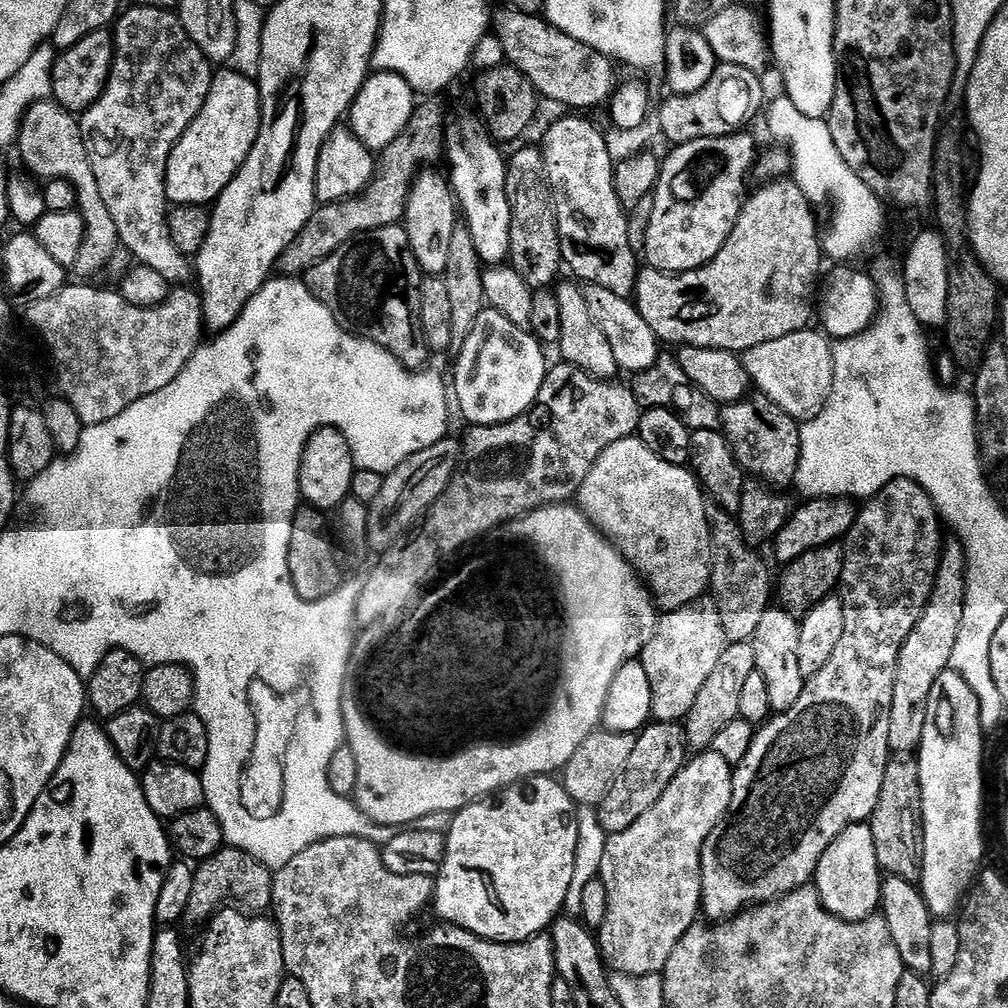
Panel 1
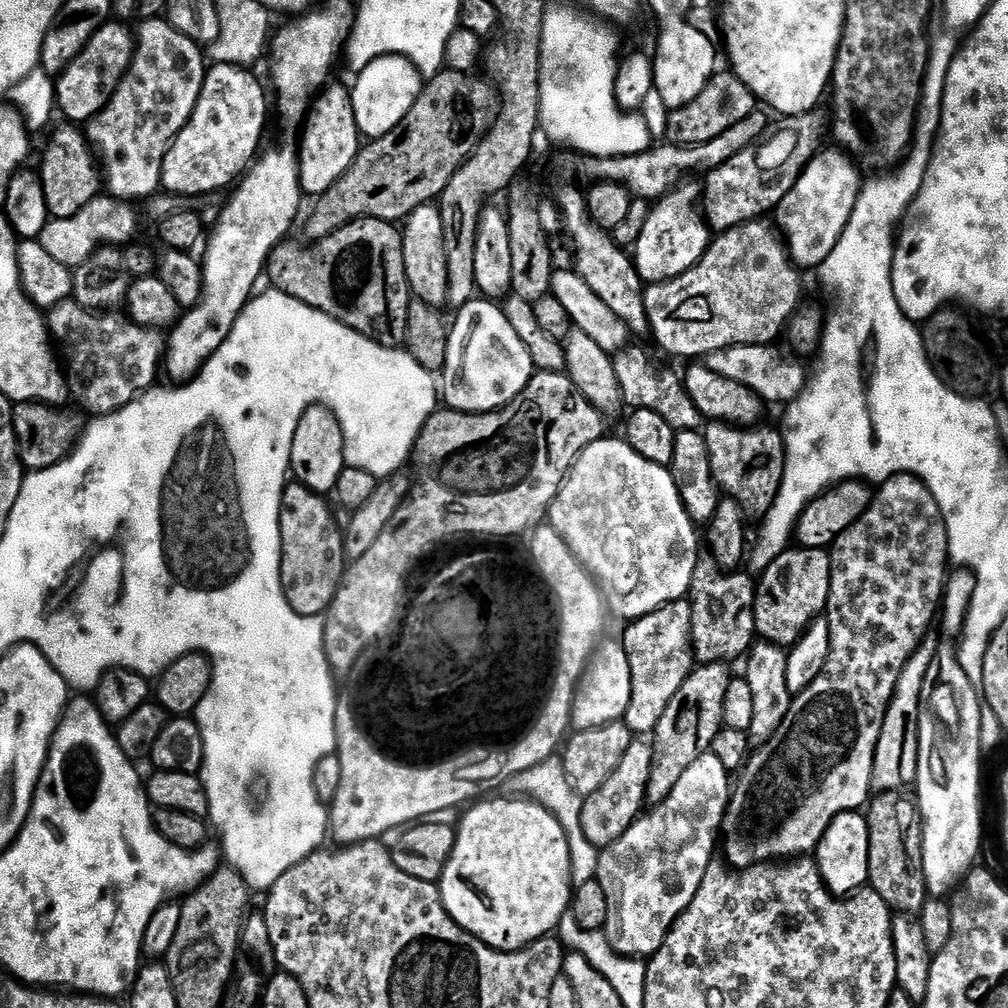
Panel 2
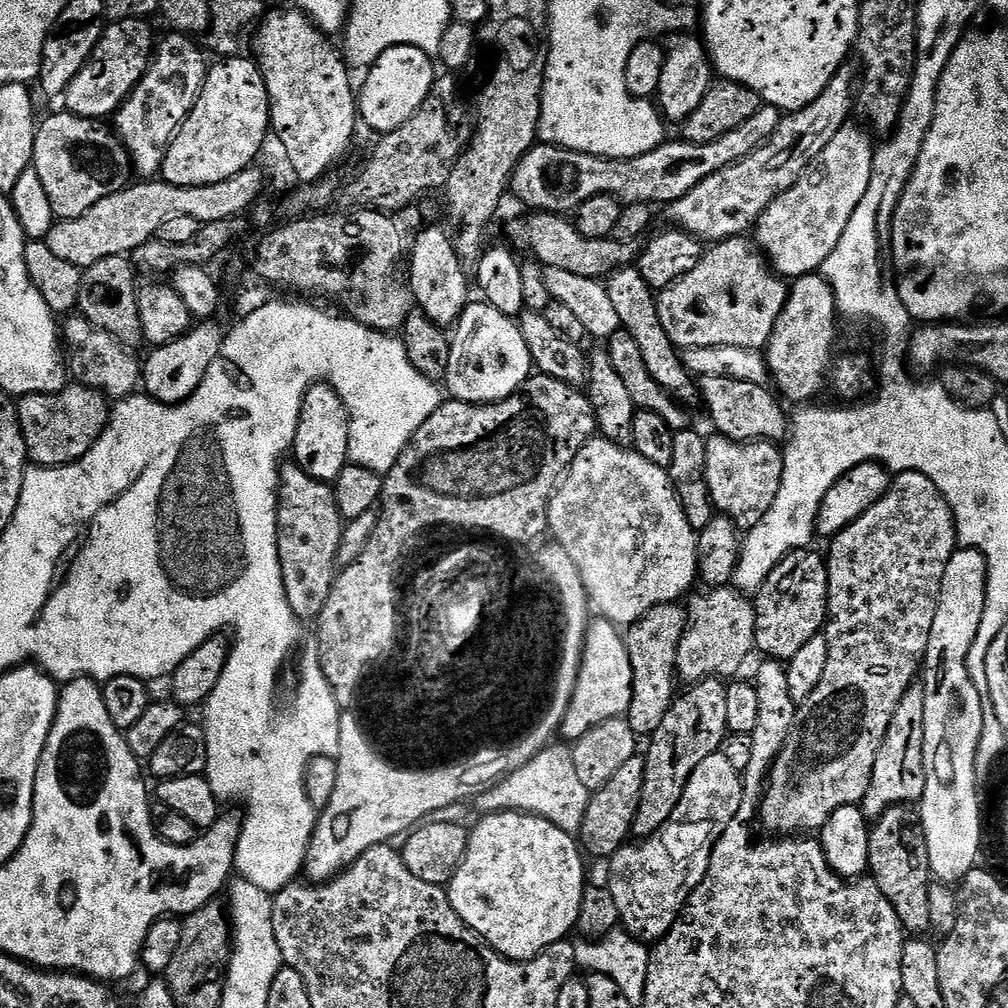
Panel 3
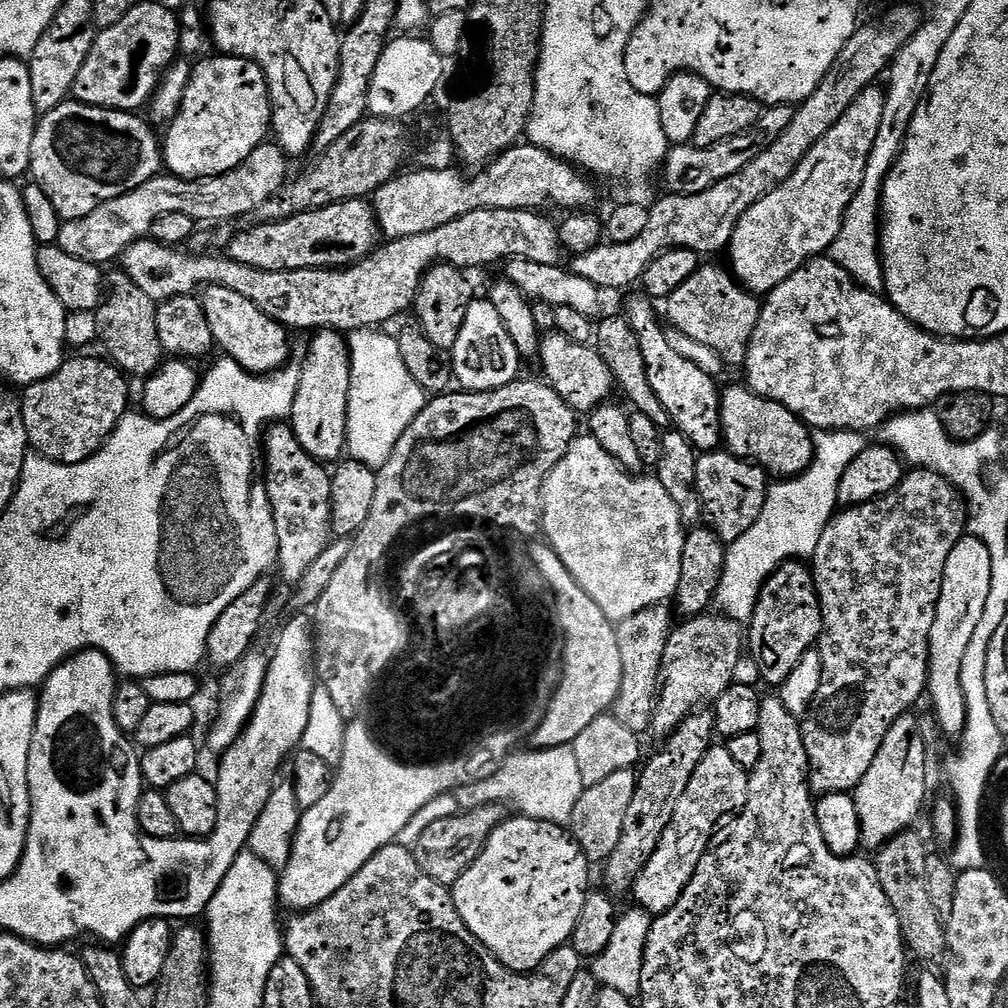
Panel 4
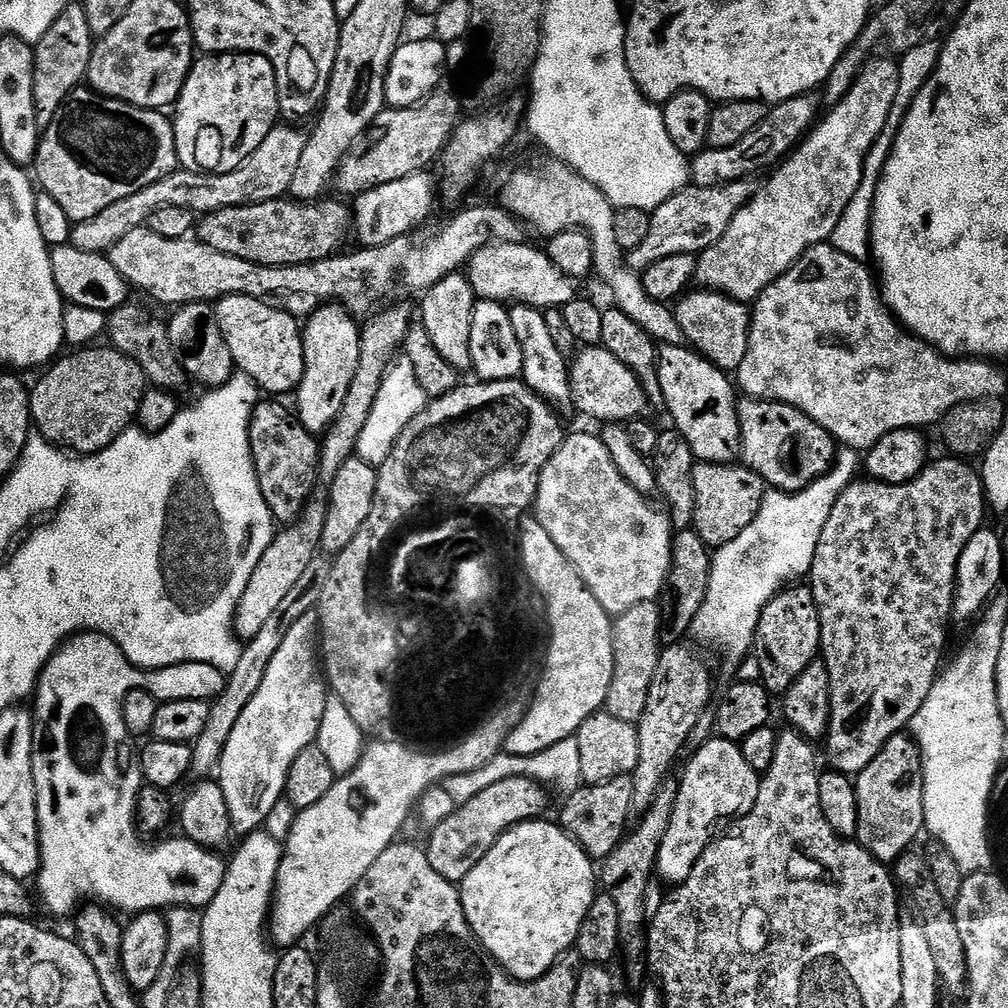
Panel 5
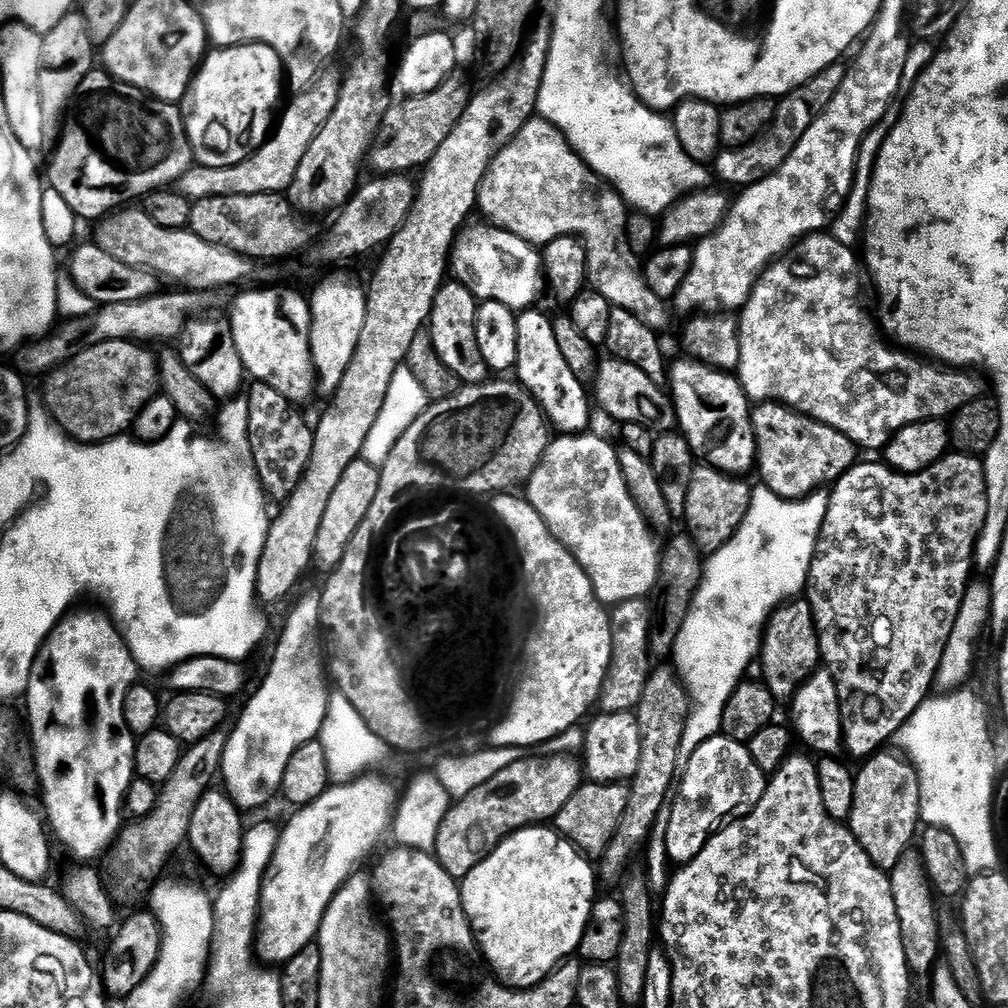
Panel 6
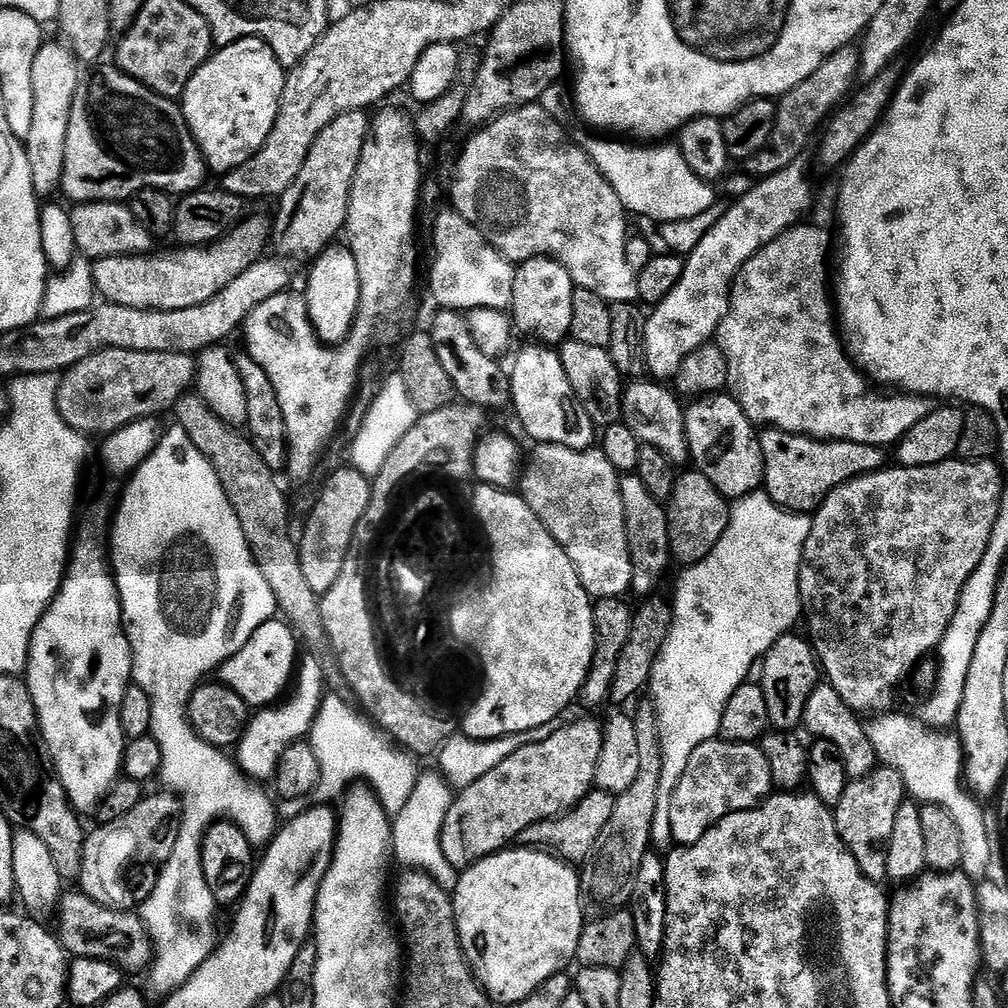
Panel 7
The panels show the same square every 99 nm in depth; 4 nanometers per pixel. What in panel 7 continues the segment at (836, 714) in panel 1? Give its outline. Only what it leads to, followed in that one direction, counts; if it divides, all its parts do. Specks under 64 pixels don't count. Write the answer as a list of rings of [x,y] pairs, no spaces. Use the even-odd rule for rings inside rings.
[[[953,458],[943,460],[941,464],[931,464],[925,468],[901,468],[885,466],[878,472],[854,478],[842,486],[838,486],[824,499],[822,506],[816,509],[812,516],[812,529],[806,538],[806,546],[800,563],[800,602],[803,615],[808,616],[807,635],[816,649],[816,658],[820,662],[827,683],[832,684],[838,694],[842,694],[842,702],[850,706],[857,714],[874,712],[872,714],[891,713],[897,706],[895,688],[911,674],[916,663],[923,656],[937,651],[940,639],[946,634],[954,614],[958,610],[958,602],[970,574],[978,570],[986,550],[990,546],[990,538],[994,534],[994,526],[998,522],[1000,500],[1006,494],[1004,476],[1001,465],[995,459],[961,460]]]

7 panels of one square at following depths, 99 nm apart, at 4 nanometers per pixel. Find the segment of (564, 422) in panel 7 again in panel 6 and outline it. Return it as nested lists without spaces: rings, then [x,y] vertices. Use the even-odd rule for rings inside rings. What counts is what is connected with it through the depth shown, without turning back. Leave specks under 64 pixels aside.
[[[525,310],[516,318],[518,326],[518,358],[516,359],[515,375],[518,377],[519,383],[527,388],[529,394],[534,397],[539,404],[544,417],[548,419],[549,425],[557,433],[560,434],[584,434],[589,431],[588,428],[588,400],[590,404],[590,396],[584,393],[586,387],[585,381],[575,376],[570,366],[566,366],[566,361],[562,358],[562,353],[558,350],[558,343],[553,330],[553,317],[543,316],[537,310]]]

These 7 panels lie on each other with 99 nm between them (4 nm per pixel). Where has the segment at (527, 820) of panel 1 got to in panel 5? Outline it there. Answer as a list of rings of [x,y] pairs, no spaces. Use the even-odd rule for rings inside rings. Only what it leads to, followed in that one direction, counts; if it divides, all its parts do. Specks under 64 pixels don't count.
[[[537,818],[511,828],[458,884],[460,901],[472,933],[514,980],[537,980],[556,965],[556,961],[575,945],[578,930],[582,930],[582,922],[598,895],[598,872],[592,869],[592,857],[580,849],[559,823],[547,824],[546,821]]]

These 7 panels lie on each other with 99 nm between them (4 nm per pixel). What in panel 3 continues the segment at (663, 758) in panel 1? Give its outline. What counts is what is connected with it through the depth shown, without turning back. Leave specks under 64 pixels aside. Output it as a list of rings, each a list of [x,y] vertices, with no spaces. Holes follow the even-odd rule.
[[[637,754],[634,758],[630,758],[630,762],[626,762],[626,766],[622,766],[622,770],[618,770],[618,774],[614,774],[614,778],[610,778],[610,782],[606,782],[606,786],[591,793],[586,818],[578,833],[579,843],[589,857],[592,855],[611,858],[619,848],[629,843],[643,782],[644,756]]]

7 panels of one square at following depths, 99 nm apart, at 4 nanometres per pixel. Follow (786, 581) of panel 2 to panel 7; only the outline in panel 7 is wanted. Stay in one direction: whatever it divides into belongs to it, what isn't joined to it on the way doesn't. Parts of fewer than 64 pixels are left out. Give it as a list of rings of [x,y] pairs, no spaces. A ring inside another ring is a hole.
[[[796,635],[780,636],[778,642],[774,642],[774,646],[770,646],[770,650],[762,657],[764,669],[760,672],[758,683],[766,694],[766,710],[770,710],[770,725],[776,730],[796,730],[801,727],[806,702],[822,680],[822,669],[811,639]]]

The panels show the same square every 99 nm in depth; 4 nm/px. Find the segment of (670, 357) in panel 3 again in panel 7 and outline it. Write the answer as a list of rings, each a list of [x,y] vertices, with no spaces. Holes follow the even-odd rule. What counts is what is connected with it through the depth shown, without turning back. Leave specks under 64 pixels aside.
[[[708,394],[696,398],[684,410],[684,425],[688,439],[688,456],[695,467],[723,496],[735,502],[764,486],[764,459],[760,438],[752,420],[742,410],[740,401],[732,394]]]

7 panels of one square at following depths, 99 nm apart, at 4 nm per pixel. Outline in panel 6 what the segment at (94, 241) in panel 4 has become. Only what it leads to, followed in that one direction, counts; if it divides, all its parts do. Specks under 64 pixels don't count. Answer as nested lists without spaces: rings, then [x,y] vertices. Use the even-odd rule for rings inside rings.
[[[321,74],[317,76],[311,86],[295,93],[296,97],[289,102],[288,109],[286,109],[286,104],[283,111],[279,113],[274,131],[253,156],[229,168],[193,166],[178,181],[179,191],[193,202],[202,198],[233,196],[234,194],[253,196],[271,192],[287,193],[288,187],[294,182],[294,174],[298,174],[298,166],[302,166],[302,158],[306,158],[306,150],[310,146],[310,142],[314,142],[318,130],[322,130],[322,126],[326,126],[330,114],[334,114],[334,106],[338,106],[341,83],[339,75]]]

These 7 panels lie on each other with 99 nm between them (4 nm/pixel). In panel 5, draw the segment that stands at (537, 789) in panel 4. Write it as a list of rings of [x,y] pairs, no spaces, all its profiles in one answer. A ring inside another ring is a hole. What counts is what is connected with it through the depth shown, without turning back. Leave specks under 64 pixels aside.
[[[576,737],[566,738],[546,750],[542,750],[537,756],[510,756],[507,754],[495,756],[493,760],[486,762],[486,766],[478,766],[478,770],[470,770],[466,774],[454,774],[453,777],[443,782],[442,787],[446,793],[450,794],[453,802],[459,806],[470,802],[470,798],[474,798],[474,794],[482,794],[482,790],[494,786],[494,782],[502,782],[515,776],[532,776],[533,773],[535,779],[539,780],[541,784],[545,786],[557,784],[562,790],[561,793],[564,794],[575,792],[577,788],[581,787],[582,761]]]

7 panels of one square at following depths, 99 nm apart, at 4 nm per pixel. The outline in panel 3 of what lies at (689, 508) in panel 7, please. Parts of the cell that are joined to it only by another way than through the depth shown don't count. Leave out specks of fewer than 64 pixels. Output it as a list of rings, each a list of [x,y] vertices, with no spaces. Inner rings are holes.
[[[712,434],[707,442],[706,482],[710,486],[713,509],[719,515],[729,516],[741,530],[758,526],[770,506],[774,506],[774,498],[778,498],[784,469],[783,451],[770,440],[745,442]]]

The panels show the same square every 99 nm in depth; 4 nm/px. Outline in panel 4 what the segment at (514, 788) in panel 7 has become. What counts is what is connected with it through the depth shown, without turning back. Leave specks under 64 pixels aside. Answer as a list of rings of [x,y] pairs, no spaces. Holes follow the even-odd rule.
[[[487,804],[476,810],[461,811],[452,817],[442,818],[427,827],[414,847],[418,866],[422,866],[422,870],[426,870],[426,874],[430,874],[430,878],[439,884],[456,884],[458,878],[462,878],[462,874],[466,874],[468,867],[478,858],[478,854],[482,854],[492,831],[504,823],[506,813],[502,809],[500,804]]]

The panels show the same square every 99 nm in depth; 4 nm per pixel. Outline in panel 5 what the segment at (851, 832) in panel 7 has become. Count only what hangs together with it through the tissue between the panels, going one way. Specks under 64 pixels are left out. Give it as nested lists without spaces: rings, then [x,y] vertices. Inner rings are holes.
[[[911,735],[891,736],[882,746],[882,750],[862,770],[854,780],[858,798],[858,826],[854,837],[855,843],[861,844],[875,860],[894,862],[899,856],[909,851],[912,844],[925,831],[923,816],[923,762],[920,748]]]

